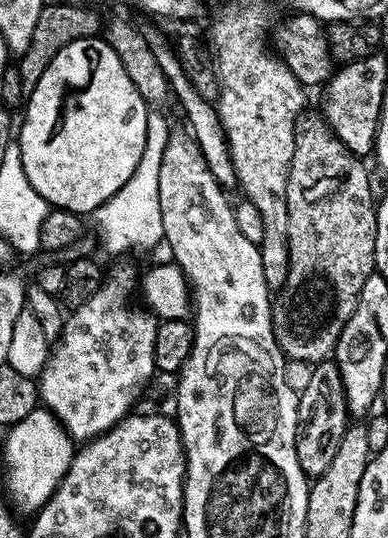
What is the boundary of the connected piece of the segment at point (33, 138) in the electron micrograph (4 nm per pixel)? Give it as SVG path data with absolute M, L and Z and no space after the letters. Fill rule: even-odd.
M102 36L77 38L75 42L70 42L64 48L60 48L60 52L56 52L52 64L48 64L48 68L44 68L44 76L40 76L36 88L29 91L28 98L30 98L30 103L26 106L26 119L22 122L22 131L19 134L17 131L16 134L16 145L22 153L24 176L28 176L28 184L32 184L32 188L36 188L36 192L40 192L40 196L44 196L44 200L51 207L59 210L71 210L73 214L79 216L93 215L94 211L100 209L112 195L120 192L120 188L124 188L124 184L128 184L132 172L136 172L136 164L140 164L140 156L144 152L144 140L146 139L148 104L140 96L140 92L136 92L136 84L132 84L132 80L128 80L128 72L124 72L124 64L120 64L120 56L116 56L116 52L112 52L109 41Z

